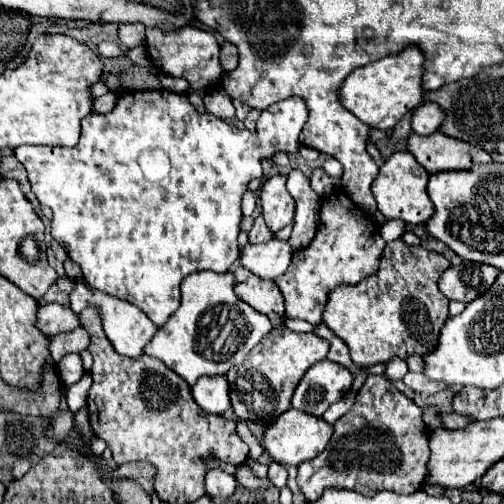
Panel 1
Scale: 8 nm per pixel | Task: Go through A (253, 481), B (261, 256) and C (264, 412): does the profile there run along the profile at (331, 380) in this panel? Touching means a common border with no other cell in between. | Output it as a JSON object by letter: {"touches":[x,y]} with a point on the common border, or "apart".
{"A":"apart","B":"apart","C":{"touches":[301,379]}}

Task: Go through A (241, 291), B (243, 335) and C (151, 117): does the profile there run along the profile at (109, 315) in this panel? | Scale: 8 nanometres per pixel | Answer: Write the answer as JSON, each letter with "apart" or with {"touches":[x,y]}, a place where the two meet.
{"A":"apart","B":{"touches":[150,339]},"C":{"touches":[122,299]}}

